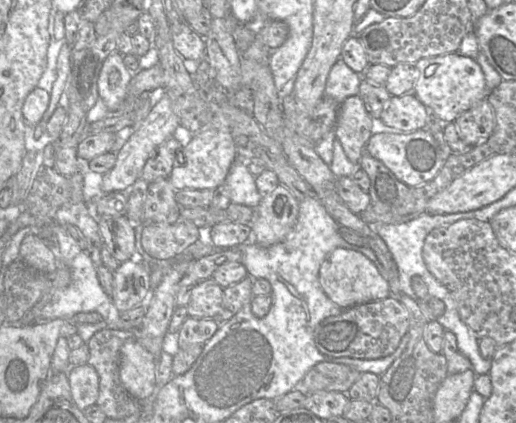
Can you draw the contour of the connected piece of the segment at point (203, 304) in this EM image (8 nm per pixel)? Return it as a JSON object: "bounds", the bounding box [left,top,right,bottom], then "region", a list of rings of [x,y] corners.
{"bounds":[188,278,224,319],"region":[[[213,278],[201,280],[192,291],[188,303],[189,317],[216,319],[223,302],[224,288],[215,282]]]}

